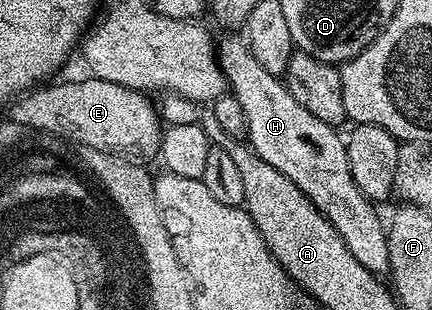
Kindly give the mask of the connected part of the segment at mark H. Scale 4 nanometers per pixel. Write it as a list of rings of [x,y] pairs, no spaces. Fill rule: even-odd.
[[[228,34],[218,44],[218,59],[224,72],[224,79],[231,95],[238,98],[244,111],[246,140],[253,152],[262,162],[274,166],[338,230],[342,242],[366,266],[366,270],[377,274],[389,271],[386,224],[380,221],[373,205],[358,190],[354,178],[350,174],[348,149],[342,136],[331,124],[322,122],[322,118],[314,118],[306,106],[302,106],[290,94],[287,83],[283,79],[270,75],[262,66],[258,66],[258,58],[248,48],[247,39]]]

